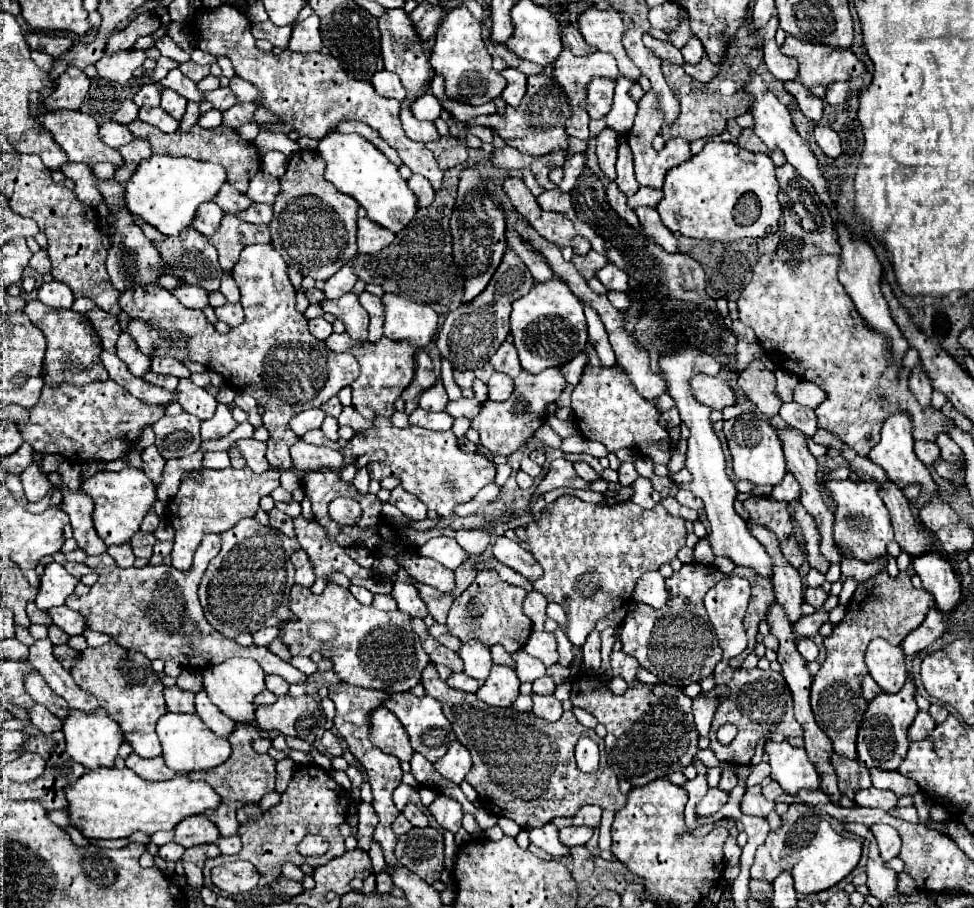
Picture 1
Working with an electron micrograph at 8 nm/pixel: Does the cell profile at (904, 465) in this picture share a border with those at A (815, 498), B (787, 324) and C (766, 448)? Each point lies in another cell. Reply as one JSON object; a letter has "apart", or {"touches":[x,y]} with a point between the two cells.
{"A":"apart","B":{"touches":[883,424]},"C":"apart"}

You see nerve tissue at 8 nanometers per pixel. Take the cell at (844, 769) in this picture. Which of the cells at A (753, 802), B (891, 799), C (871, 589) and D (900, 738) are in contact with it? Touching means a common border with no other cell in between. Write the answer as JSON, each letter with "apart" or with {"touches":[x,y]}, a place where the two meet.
{"A":"apart","B":{"touches":[860,789]},"C":{"touches":[843,755]},"D":{"touches":[862,763]}}

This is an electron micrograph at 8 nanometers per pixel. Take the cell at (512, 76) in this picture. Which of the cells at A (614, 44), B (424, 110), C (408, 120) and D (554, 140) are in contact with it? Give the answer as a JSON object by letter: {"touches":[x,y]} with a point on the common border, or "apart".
{"A":"apart","B":"apart","C":"apart","D":{"touches":[522,97]}}

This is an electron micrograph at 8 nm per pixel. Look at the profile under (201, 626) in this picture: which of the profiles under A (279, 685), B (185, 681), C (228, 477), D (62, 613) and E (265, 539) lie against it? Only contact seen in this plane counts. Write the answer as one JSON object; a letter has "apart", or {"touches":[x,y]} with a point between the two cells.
{"A":{"touches":[279,675]},"B":{"touches":[192,671]},"C":{"touches":[194,553]},"D":{"touches":[78,612]},"E":{"touches":[199,598]}}

